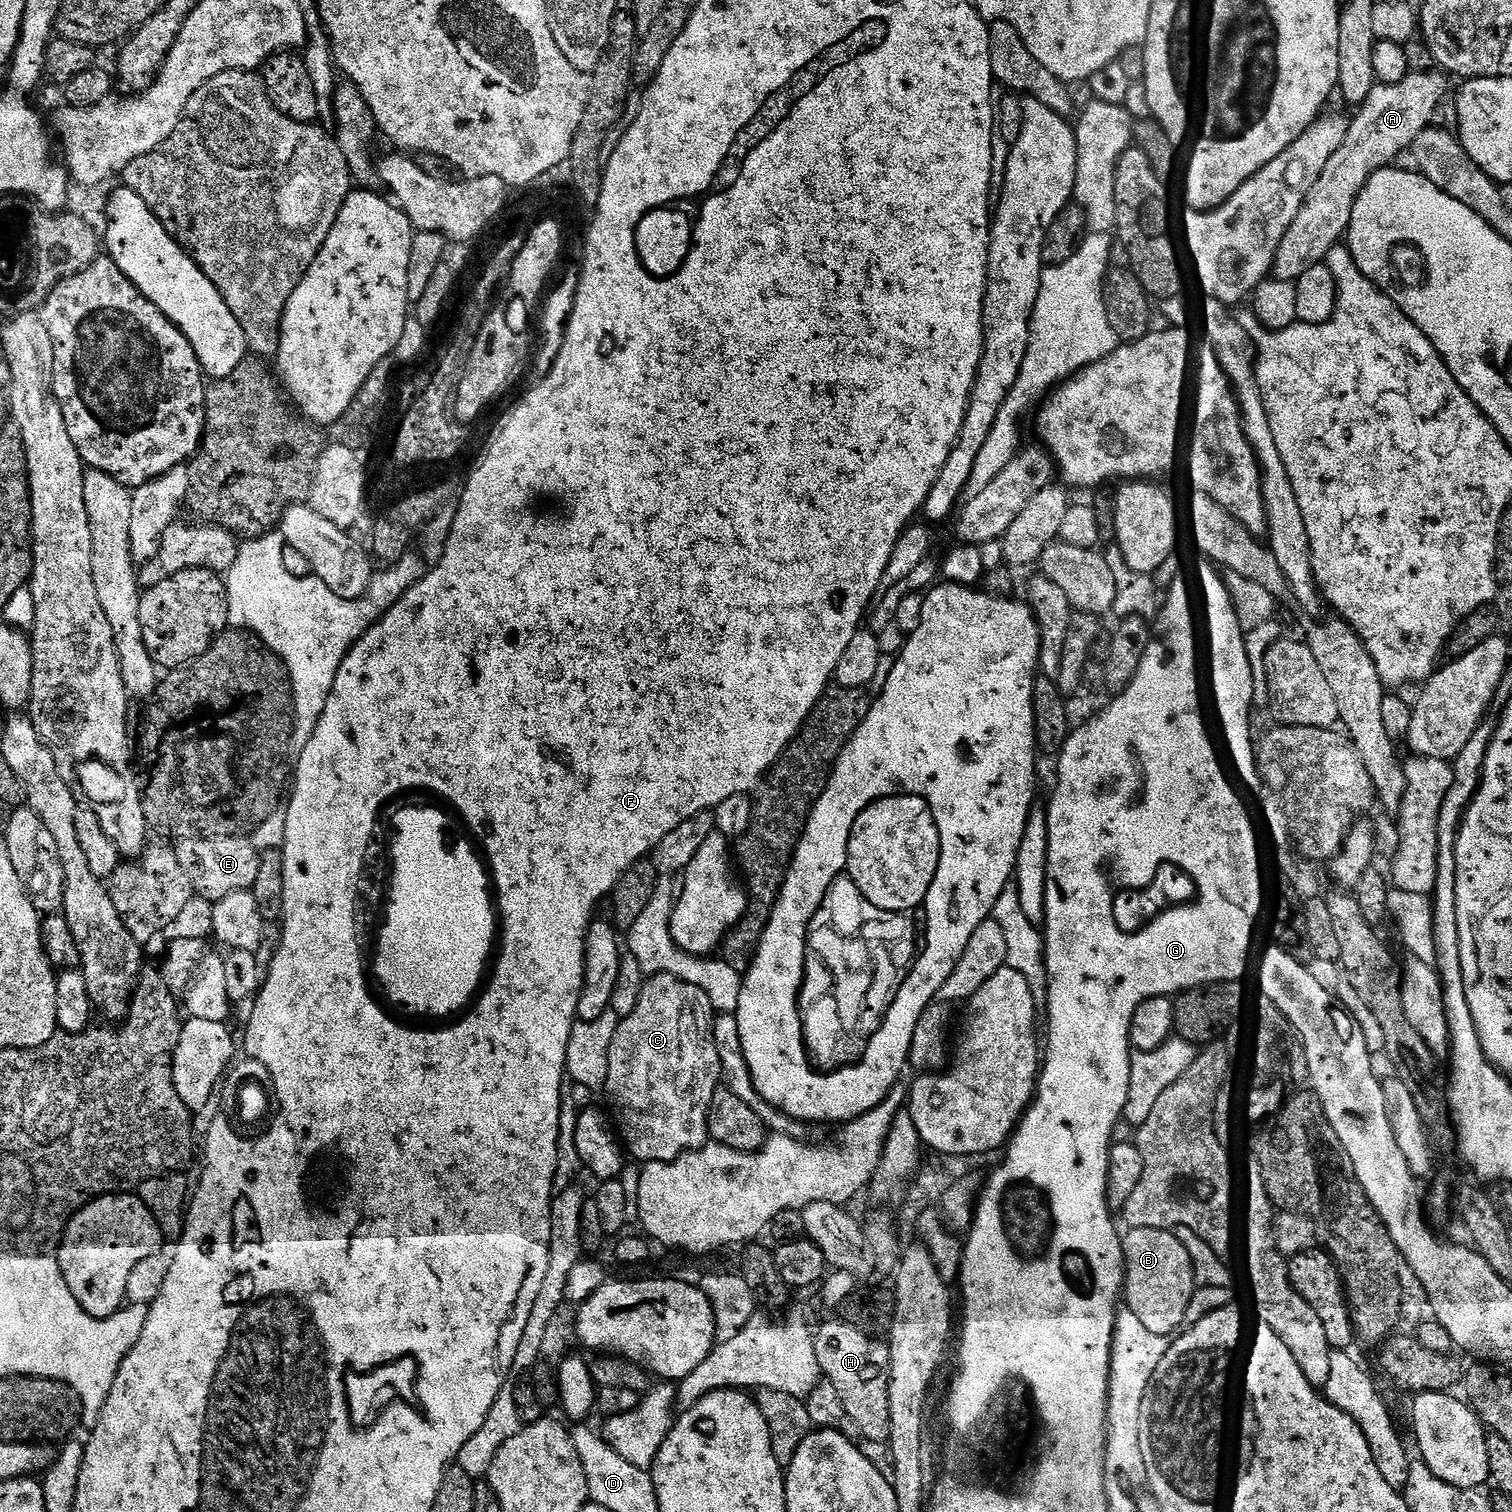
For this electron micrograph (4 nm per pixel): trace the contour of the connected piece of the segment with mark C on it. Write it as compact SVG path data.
M652 974L641 983L633 1012L616 1025L602 1095L608 1099L611 1123L631 1159L633 1156L639 1162L676 1160L693 1148L703 1148L708 1140L706 1089L710 1044L704 1041L700 1029L696 999L694 986L670 974Z

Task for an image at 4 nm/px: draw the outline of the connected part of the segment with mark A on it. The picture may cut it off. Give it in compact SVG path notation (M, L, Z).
M1440 70L1409 72L1397 84L1377 82L1372 87L1366 102L1359 105L1357 112L1360 113L1351 117L1346 142L1330 154L1318 182L1314 182L1305 204L1278 246L1272 266L1275 279L1298 281L1310 266L1327 261L1330 250L1347 237L1354 202L1370 178L1378 170L1395 165L1399 161L1396 159L1411 149L1418 134L1435 121L1432 119L1448 92L1447 79L1449 77Z

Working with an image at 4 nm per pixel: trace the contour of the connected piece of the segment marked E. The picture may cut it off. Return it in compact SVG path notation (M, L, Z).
M215 836L198 840L181 840L175 845L176 857L190 878L192 891L197 897L205 896L208 902L226 898L231 892L247 892L255 886L260 851L251 839L242 836Z

